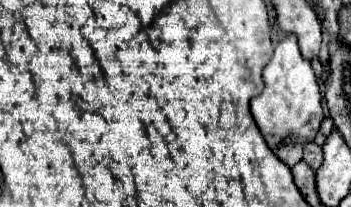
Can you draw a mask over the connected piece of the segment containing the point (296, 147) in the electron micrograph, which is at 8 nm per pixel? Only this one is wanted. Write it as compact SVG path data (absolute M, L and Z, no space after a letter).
M295 35L285 37L275 47L275 53L269 65L263 69L263 81L265 81L263 93L251 99L251 113L271 151L285 165L293 167L303 159L303 145L315 139L325 119L323 105L321 105L321 91L319 91L315 73L309 61L303 59Z

